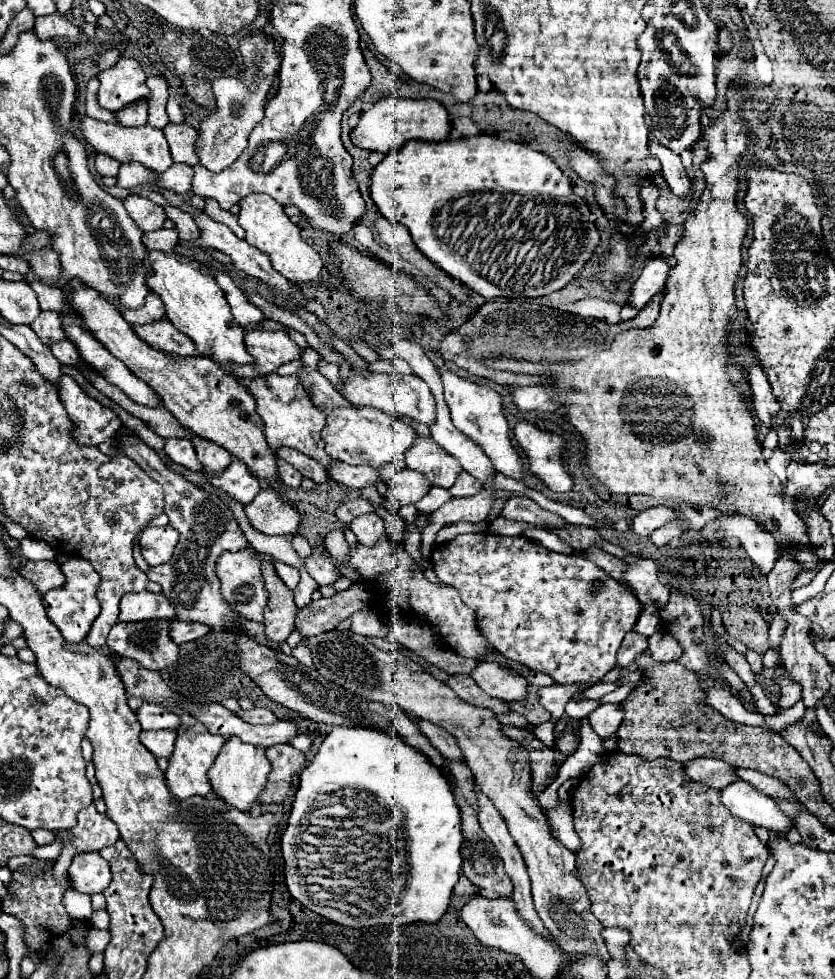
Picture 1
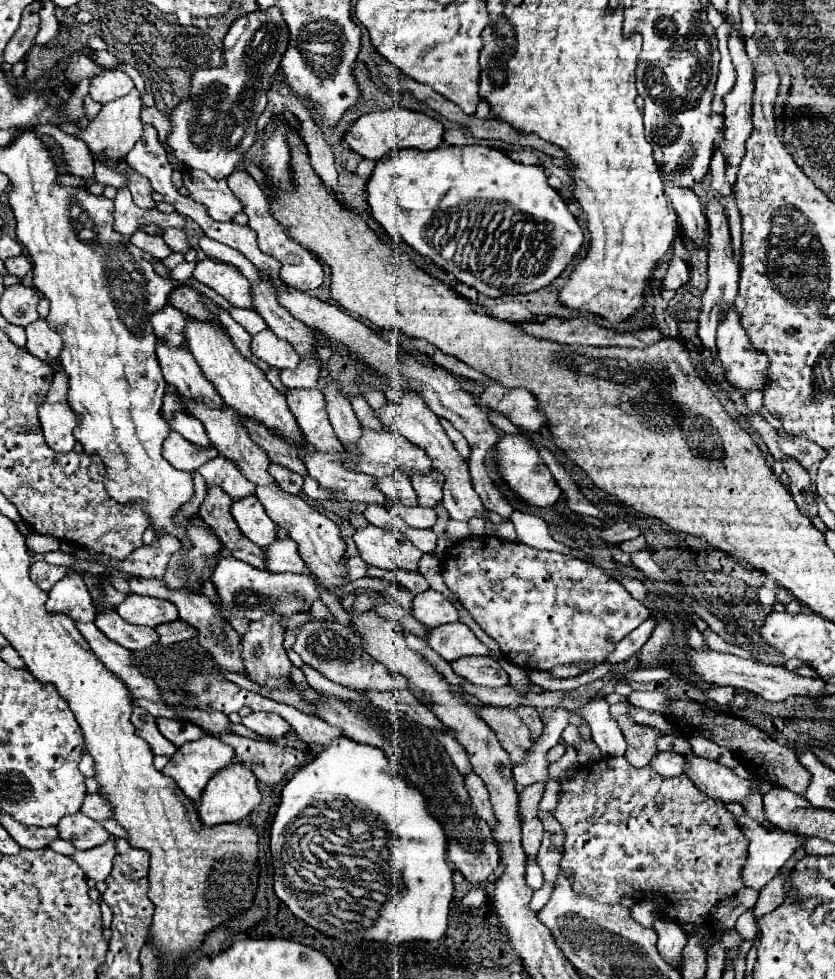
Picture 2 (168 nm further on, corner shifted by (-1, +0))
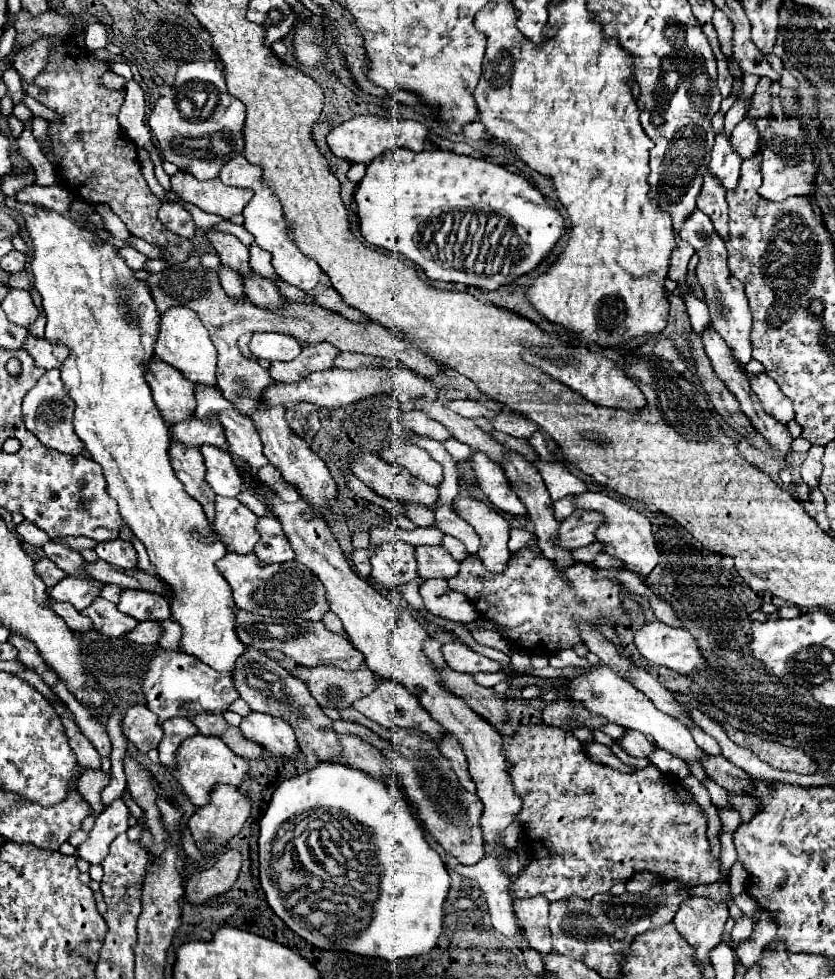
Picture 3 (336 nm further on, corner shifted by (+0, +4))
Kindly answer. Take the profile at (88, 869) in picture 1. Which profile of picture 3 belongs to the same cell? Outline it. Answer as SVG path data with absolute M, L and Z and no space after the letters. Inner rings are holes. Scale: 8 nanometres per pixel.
M119 797L97 817L93 831L85 839L86 842L77 849L78 856L89 864L101 864L108 853L111 841L129 829L127 819L129 809L125 801Z

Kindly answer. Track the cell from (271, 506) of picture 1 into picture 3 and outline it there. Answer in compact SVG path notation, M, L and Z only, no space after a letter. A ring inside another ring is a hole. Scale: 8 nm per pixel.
M215 497L215 519L211 521L211 531L231 553L251 553L259 541L255 531L257 515L241 505L237 499Z

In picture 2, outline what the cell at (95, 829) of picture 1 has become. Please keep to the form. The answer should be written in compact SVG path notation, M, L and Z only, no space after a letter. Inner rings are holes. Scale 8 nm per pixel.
M84 813L62 817L56 829L58 837L70 841L76 849L92 849L112 837L98 821L86 817Z

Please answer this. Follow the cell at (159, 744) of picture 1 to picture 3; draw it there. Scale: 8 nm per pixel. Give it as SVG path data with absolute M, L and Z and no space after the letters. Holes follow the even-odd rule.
M145 705L129 707L121 721L121 729L123 735L139 749L139 753L155 749L163 737L163 729L157 725L155 713L151 713Z

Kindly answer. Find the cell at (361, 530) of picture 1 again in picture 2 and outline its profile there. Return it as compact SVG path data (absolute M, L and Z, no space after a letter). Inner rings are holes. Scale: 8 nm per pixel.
M372 523L356 529L354 533L354 543L366 563L390 571L416 571L422 552L408 538L405 537L404 541L408 543L400 547L402 543L394 533L380 529Z

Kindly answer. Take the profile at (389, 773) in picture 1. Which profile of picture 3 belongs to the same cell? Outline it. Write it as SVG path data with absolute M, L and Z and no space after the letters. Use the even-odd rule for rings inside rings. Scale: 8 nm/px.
M319 763L311 771L285 779L275 789L271 803L259 821L257 843L259 883L269 907L295 935L313 947L387 961L419 957L435 947L437 937L443 931L443 905L449 891L449 873L439 853L425 841L407 799L395 795L383 779L375 779L369 773L341 763ZM307 829L315 829L321 835L319 841L323 849L331 855L331 859L337 861L337 879L333 877L329 881L321 881L315 877L315 885L309 887L313 875L305 871L295 869L293 875L283 875L283 869L279 867L281 857L289 853L289 843ZM325 835L329 835L329 839L325 839ZM297 879L301 879L299 887L295 887ZM319 883L323 883L323 887Z

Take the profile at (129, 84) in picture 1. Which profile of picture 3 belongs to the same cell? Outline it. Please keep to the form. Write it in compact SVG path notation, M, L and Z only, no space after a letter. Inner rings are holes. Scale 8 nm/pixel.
M111 71L101 77L101 83L103 83L105 87L109 87L109 89L123 89L123 87L127 85L127 81L125 81L123 77L119 77L119 75L111 73Z

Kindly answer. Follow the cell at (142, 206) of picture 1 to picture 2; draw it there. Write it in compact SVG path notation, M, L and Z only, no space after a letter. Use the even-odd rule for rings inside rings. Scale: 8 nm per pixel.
M124 187L114 197L114 229L122 235L132 235L140 231L140 225L160 225L160 229L168 227L184 227L184 217L180 213L162 213L158 209L140 209L132 201L130 191Z

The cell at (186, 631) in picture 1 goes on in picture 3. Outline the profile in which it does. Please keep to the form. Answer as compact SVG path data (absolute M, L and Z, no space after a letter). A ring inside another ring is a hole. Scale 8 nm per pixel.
M141 621L139 625L135 625L135 629L131 629L131 633L127 633L127 641L133 641L133 643L157 643L159 641L159 635L161 635L161 627L157 625L157 621Z

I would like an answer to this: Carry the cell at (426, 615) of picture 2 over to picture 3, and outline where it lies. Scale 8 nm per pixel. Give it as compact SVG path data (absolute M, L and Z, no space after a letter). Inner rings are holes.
M427 579L421 583L419 593L427 605L427 609L443 619L457 623L471 623L479 617L475 605L463 595L453 591L445 579Z

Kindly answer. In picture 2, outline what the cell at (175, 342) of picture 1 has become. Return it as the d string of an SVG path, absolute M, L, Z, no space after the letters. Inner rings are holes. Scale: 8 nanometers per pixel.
M158 339L156 357L160 361L164 379L170 387L176 387L182 397L202 399L206 405L212 407L220 407L224 403L184 345L172 347L164 339Z

